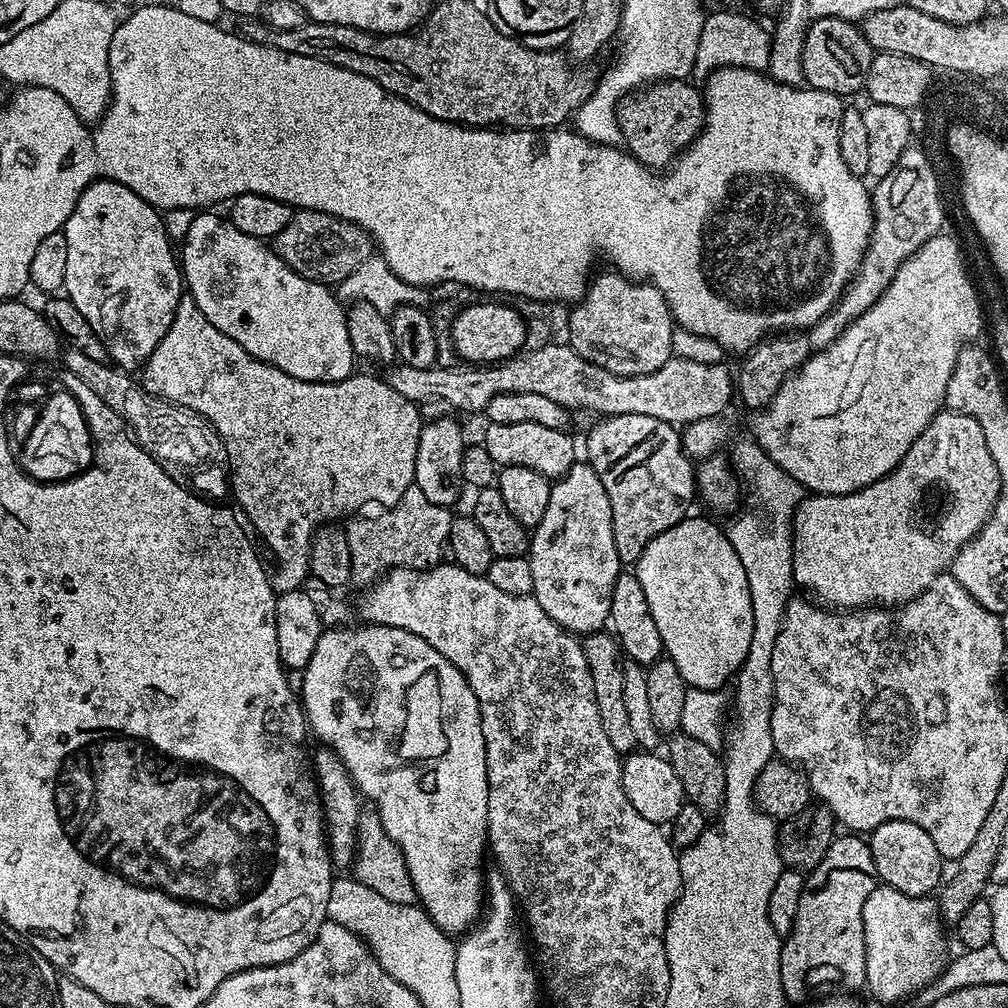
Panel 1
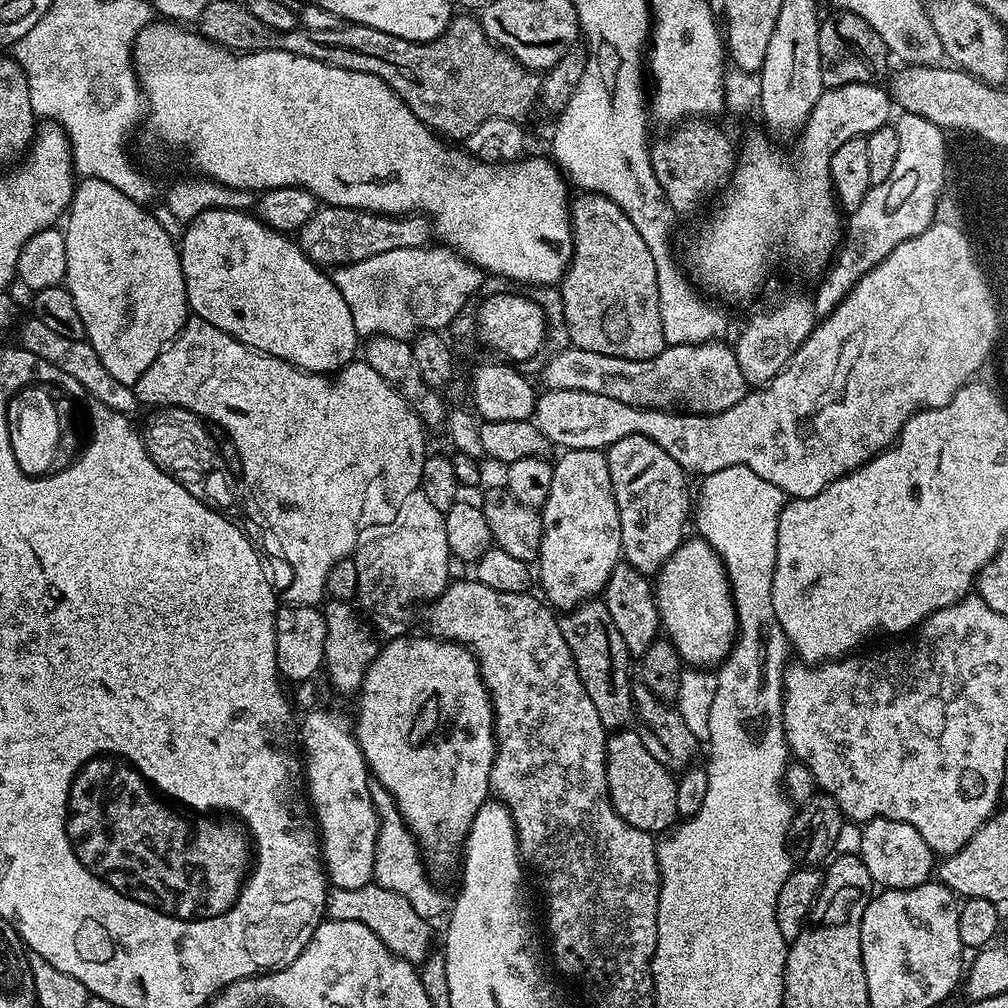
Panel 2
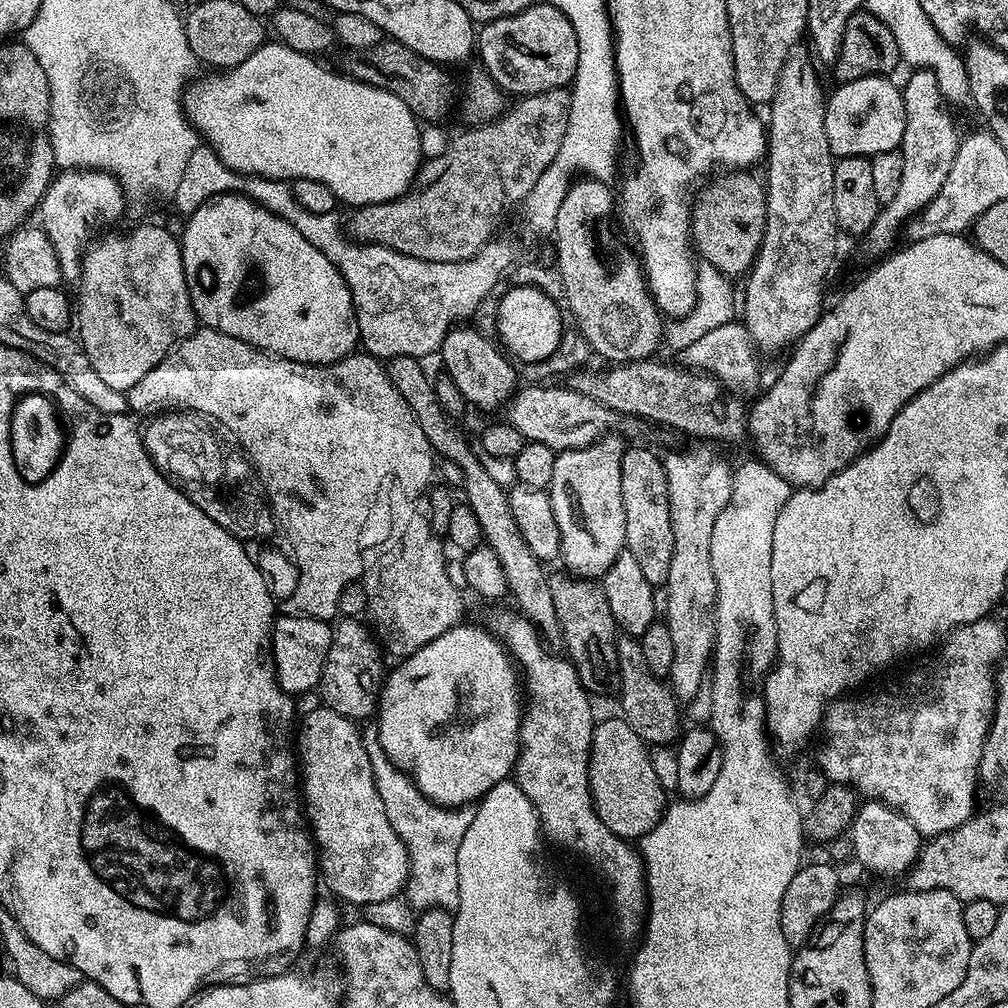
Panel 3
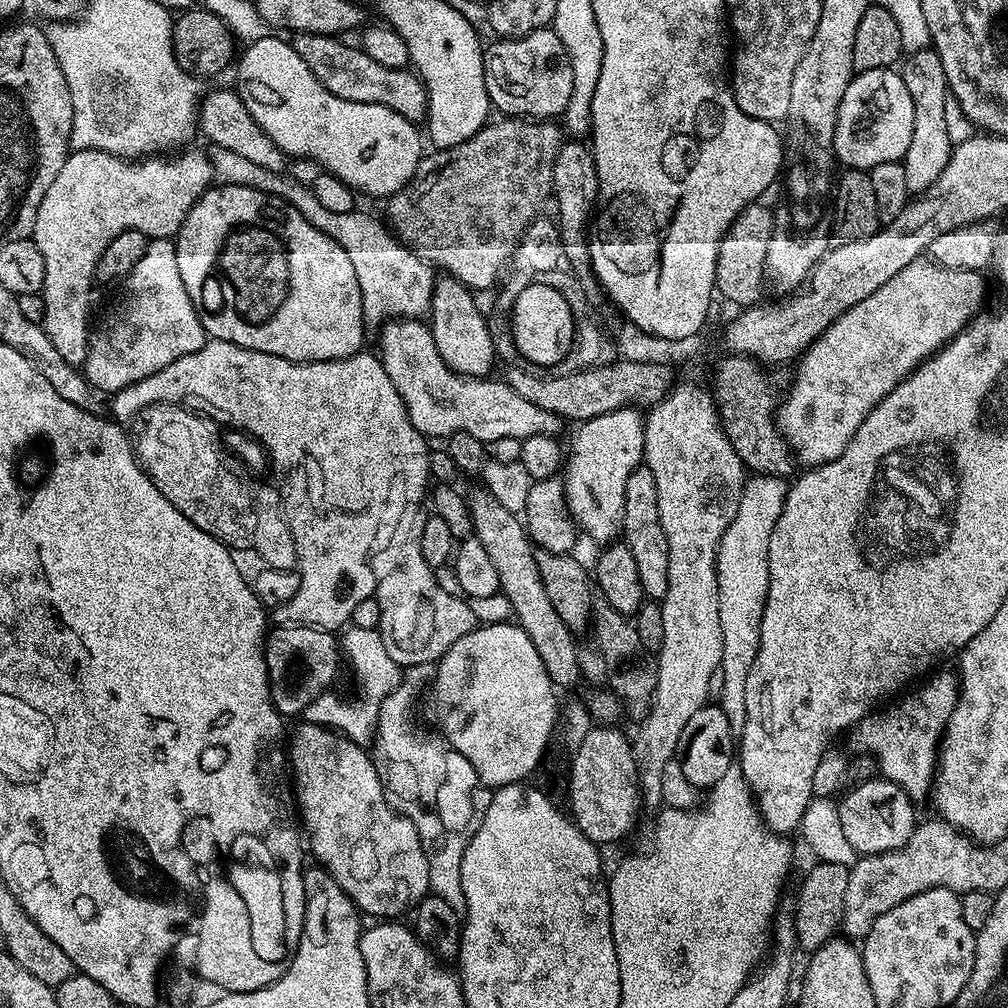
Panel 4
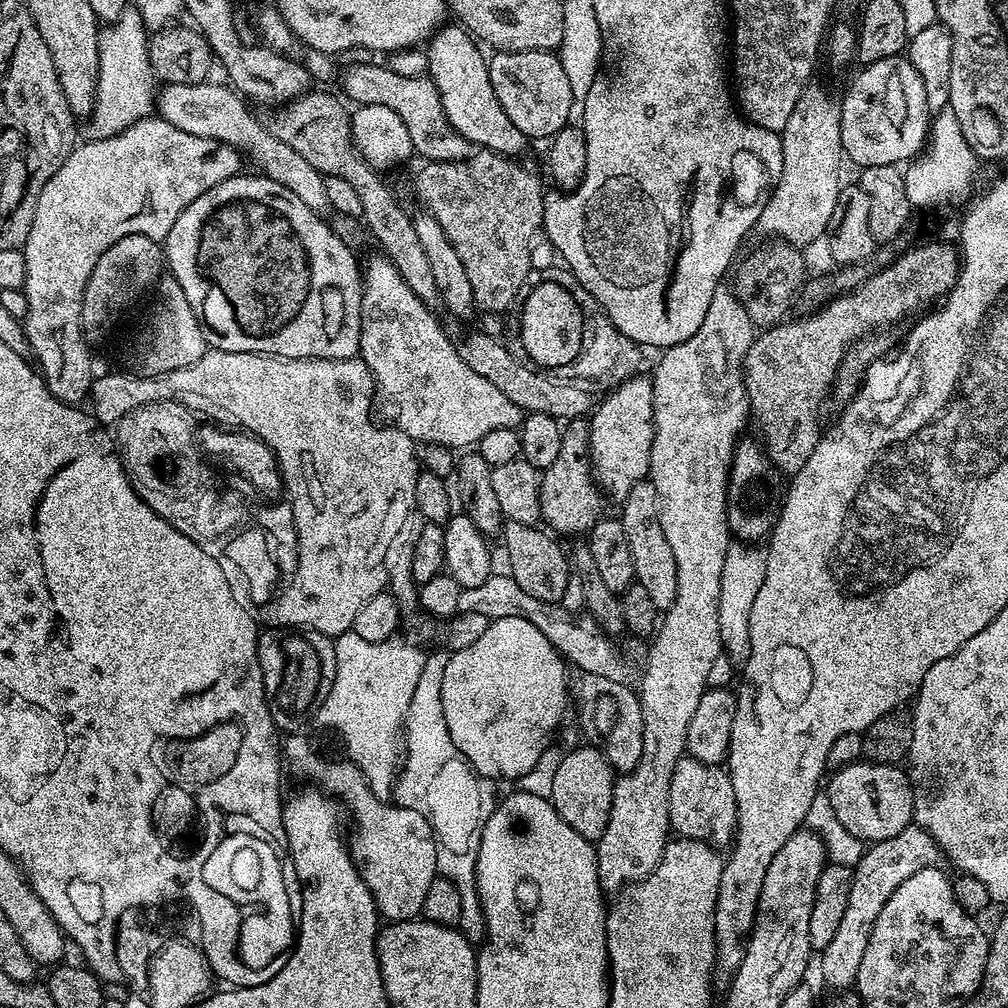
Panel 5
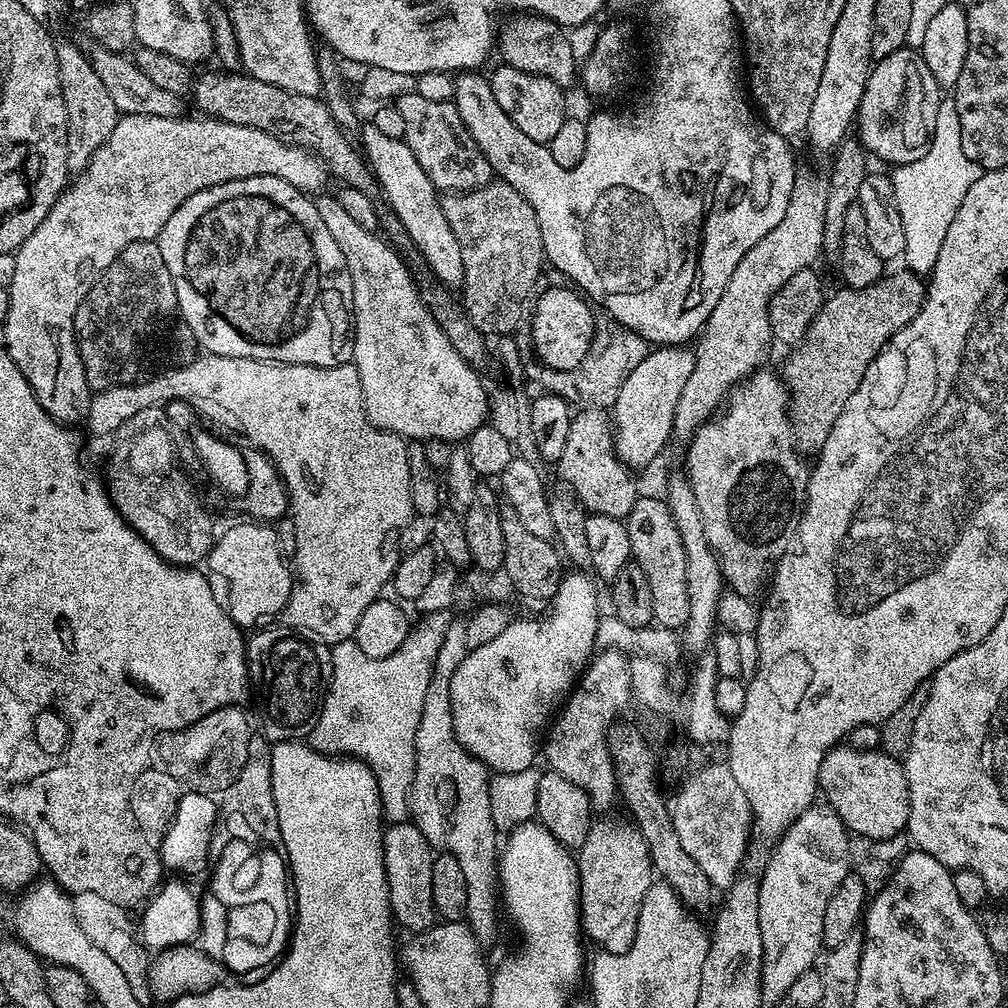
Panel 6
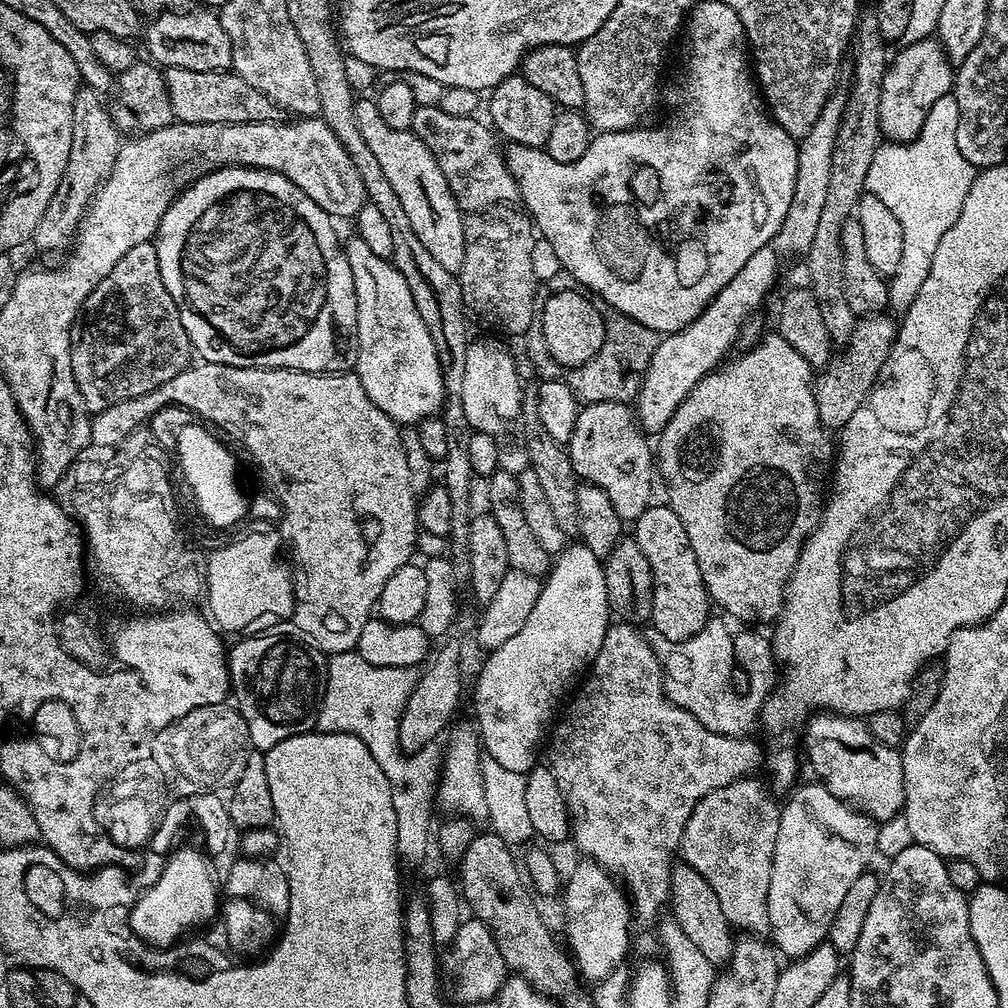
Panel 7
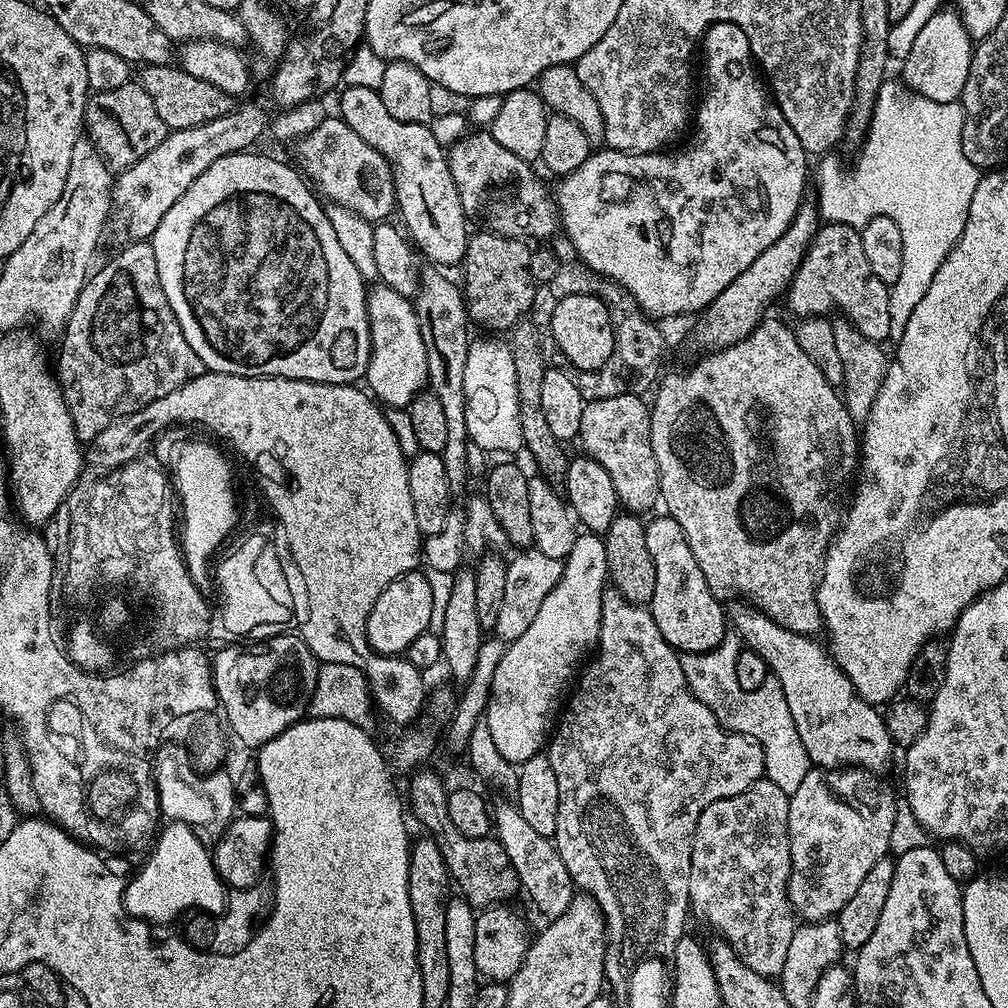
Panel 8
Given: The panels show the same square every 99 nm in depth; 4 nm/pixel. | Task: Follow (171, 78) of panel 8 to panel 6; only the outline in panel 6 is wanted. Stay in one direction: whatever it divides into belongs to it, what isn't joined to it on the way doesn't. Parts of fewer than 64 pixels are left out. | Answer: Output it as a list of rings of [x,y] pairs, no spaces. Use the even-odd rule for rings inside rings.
[[[240,70],[217,71],[204,72],[201,76],[199,73],[190,89],[190,96],[196,99],[196,104],[204,111],[201,113],[205,117],[266,130],[266,134],[274,134],[274,138],[282,142],[304,148],[319,156],[329,173],[335,179],[337,176],[341,180],[341,185],[362,190],[362,194],[367,196],[377,195],[376,178],[368,167],[363,151],[354,143],[353,137],[340,128],[338,122],[334,122],[330,110],[320,96],[287,92],[284,88],[270,86],[270,82],[262,82]]]

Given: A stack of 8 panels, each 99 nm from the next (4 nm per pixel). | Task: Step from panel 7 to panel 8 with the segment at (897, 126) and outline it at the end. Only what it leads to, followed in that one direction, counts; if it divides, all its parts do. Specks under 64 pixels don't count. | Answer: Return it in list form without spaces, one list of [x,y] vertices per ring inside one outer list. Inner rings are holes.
[[[955,10],[933,12],[925,20],[928,21],[917,30],[916,37],[908,48],[908,57],[904,60],[903,83],[912,89],[915,95],[925,96],[926,99],[933,99],[934,102],[954,103],[959,101],[964,94],[966,78],[970,74],[972,65],[974,41],[960,20],[960,13]]]

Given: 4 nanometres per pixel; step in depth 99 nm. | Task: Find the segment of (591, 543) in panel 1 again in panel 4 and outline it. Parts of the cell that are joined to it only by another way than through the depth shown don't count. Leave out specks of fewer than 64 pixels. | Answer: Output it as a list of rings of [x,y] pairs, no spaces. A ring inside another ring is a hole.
[[[619,408],[598,414],[577,427],[580,429],[572,440],[572,449],[567,449],[562,479],[568,512],[575,520],[577,529],[583,535],[585,532],[590,539],[597,540],[597,545],[607,545],[621,535],[626,510],[626,478],[630,478],[635,468],[641,467],[644,459],[644,421],[645,417],[635,408]]]

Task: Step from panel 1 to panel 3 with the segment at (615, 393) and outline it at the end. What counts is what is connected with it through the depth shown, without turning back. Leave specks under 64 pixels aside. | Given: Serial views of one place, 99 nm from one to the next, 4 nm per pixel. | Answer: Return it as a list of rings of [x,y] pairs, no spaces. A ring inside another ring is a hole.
[[[740,322],[723,324],[715,330],[710,330],[710,334],[705,334],[704,337],[695,340],[689,348],[683,349],[682,356],[687,367],[705,372],[707,376],[719,380],[725,389],[737,398],[749,398],[748,396],[752,395],[755,397],[765,385],[773,384],[778,375],[775,367],[763,368],[760,365],[761,353],[750,338],[747,328]]]

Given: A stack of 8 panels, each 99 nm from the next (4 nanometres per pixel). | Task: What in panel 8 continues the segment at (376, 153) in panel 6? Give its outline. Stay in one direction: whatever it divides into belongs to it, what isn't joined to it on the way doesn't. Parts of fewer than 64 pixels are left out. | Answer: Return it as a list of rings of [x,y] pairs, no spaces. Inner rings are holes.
[[[348,86],[341,92],[344,93],[340,96],[338,109],[340,119],[366,142],[366,146],[374,146],[392,168],[398,216],[404,219],[403,227],[419,255],[436,266],[459,265],[468,249],[470,220],[462,210],[458,186],[454,186],[445,145],[440,145],[428,124],[398,122],[398,118],[386,111],[379,91]]]

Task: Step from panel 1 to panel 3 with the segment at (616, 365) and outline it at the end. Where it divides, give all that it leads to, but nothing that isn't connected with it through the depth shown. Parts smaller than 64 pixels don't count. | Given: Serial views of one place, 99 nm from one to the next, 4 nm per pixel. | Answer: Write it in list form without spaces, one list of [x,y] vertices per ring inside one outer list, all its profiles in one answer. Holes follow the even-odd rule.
[[[576,178],[576,179],[573,179],[572,183],[568,185],[568,189],[566,190],[566,198],[562,198],[562,206],[558,206],[558,218],[556,219],[556,230],[554,233],[554,239],[556,239],[556,261],[554,261],[554,264],[555,264],[555,267],[558,269],[558,271],[560,271],[560,273],[562,274],[562,282],[566,282],[566,294],[564,295],[563,299],[566,301],[566,303],[568,303],[569,309],[567,308],[567,311],[570,313],[570,316],[571,316],[570,311],[572,311],[572,316],[574,319],[576,319],[576,320],[573,320],[575,327],[579,328],[580,332],[586,338],[586,342],[588,343],[589,349],[591,349],[591,351],[595,353],[595,355],[597,352],[598,355],[605,356],[606,359],[612,360],[608,362],[627,362],[629,360],[646,360],[646,359],[655,357],[657,355],[656,347],[658,347],[659,344],[662,344],[662,337],[665,335],[665,332],[666,332],[666,324],[665,324],[665,321],[662,319],[662,313],[660,309],[657,308],[654,301],[652,301],[652,293],[649,292],[648,290],[648,281],[644,279],[644,270],[643,270],[641,261],[637,259],[637,257],[633,255],[633,253],[632,253],[633,257],[628,252],[620,252],[617,254],[617,256],[611,256],[611,254],[608,253],[608,243],[610,243],[612,240],[612,216],[614,220],[614,192],[613,192],[613,189],[611,192],[611,190],[608,189],[608,187],[609,185],[605,183],[605,181],[594,180],[591,178]]]

